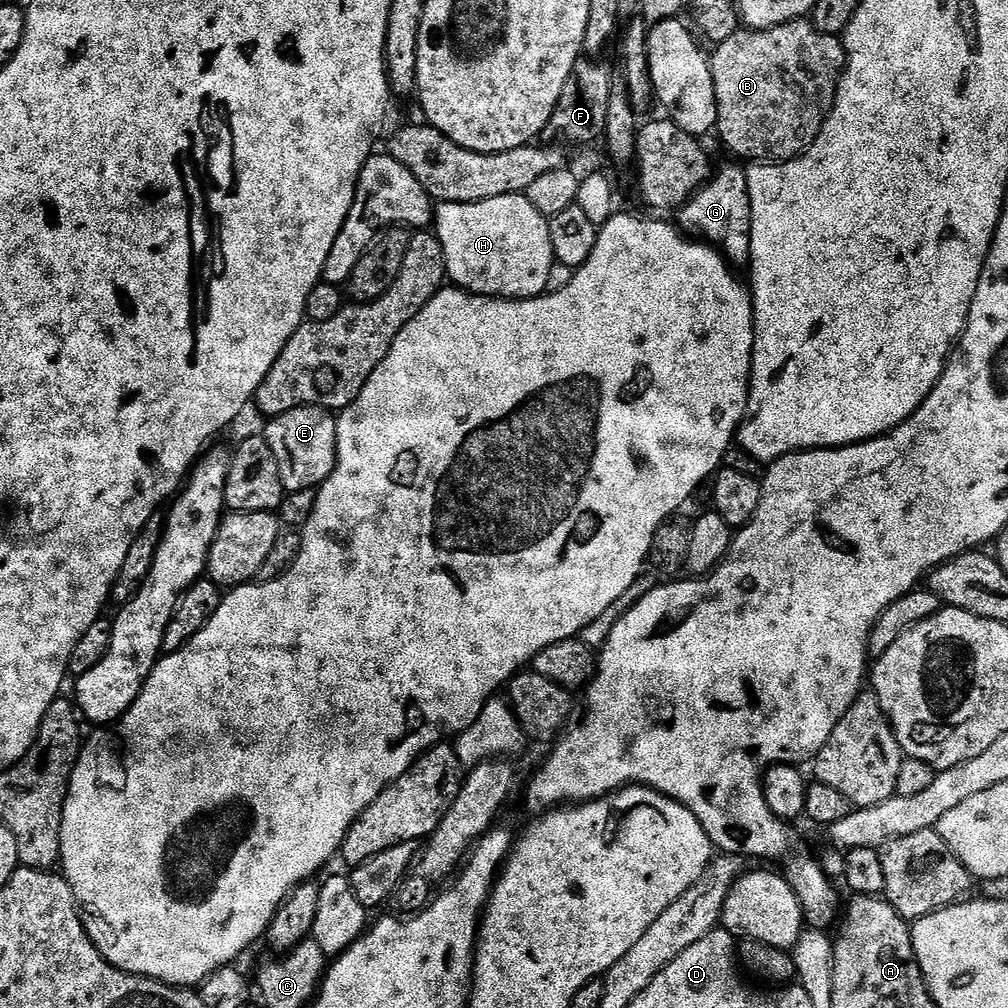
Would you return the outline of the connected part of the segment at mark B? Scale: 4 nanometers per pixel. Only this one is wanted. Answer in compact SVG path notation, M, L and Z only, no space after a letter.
M811 19L791 20L782 26L774 26L766 30L757 28L741 27L740 32L734 30L728 32L726 42L715 45L710 52L710 63L712 65L712 77L714 78L714 94L716 95L716 109L718 118L714 129L715 135L720 135L720 140L733 152L736 157L744 162L755 162L757 164L784 164L787 160L793 160L795 156L801 156L811 144L816 141L830 110L836 101L836 91L840 85L840 77L848 62L848 56L844 52L844 42L841 37L822 34L813 26Z

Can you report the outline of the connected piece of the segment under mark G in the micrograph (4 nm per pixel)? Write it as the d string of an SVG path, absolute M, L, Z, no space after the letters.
M724 164L721 168L719 165L708 181L674 212L674 223L685 236L711 244L733 266L747 265L752 258L750 186L746 186L745 169L736 164Z

